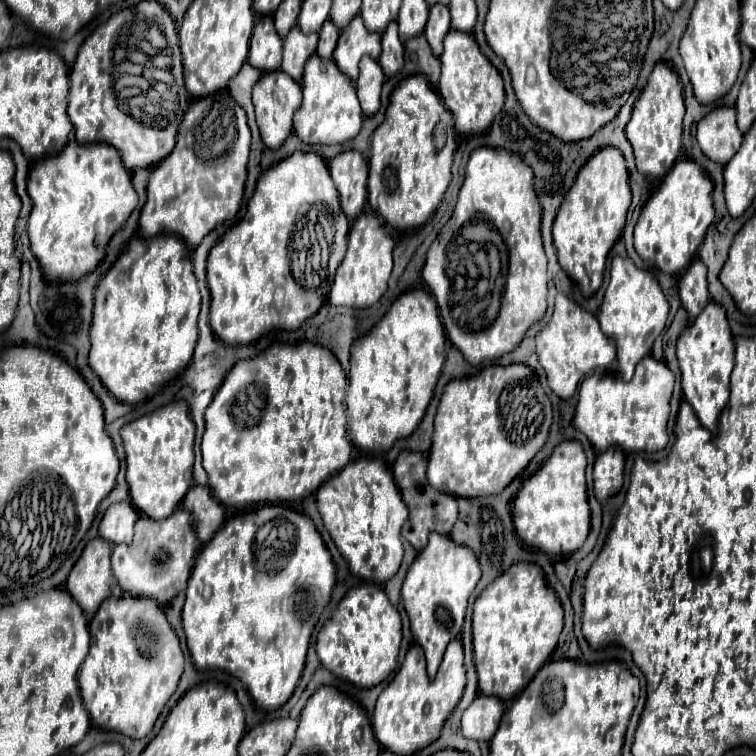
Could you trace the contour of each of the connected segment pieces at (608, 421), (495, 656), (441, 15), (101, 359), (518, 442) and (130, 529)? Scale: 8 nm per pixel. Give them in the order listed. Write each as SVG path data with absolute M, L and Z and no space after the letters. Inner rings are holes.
M646 356L642 362L638 362L636 374L630 382L612 372L592 374L580 384L574 426L588 436L598 452L614 444L622 446L626 452L662 450L668 442L666 420L670 414L668 402L672 396L672 386L674 374L664 362L654 360L652 356Z
M516 562L514 566L510 566L510 570L506 570L506 574L500 574L498 580L494 580L474 602L474 614L472 614L474 664L478 672L480 692L496 696L500 700L516 698L526 688L526 682L534 678L540 666L546 664L552 650L556 648L562 630L562 618L564 618L562 604L558 602L554 590L548 588L542 568L538 564Z
M434 4L430 8L430 18L428 18L428 24L424 28L424 36L428 38L428 44L430 44L430 48L432 48L432 52L436 56L442 54L442 40L444 40L448 30L450 30L450 12L448 12L448 6Z
M178 236L134 238L124 248L112 268L100 278L94 294L94 314L90 328L90 366L102 378L110 394L120 402L136 404L154 396L170 378L174 378L192 358L198 338L200 292L190 266L190 250Z
M526 364L492 365L475 376L452 380L444 388L434 418L434 434L428 456L428 482L436 490L452 496L476 498L498 494L544 446L550 424L552 404L544 394L536 372Z
M118 502L110 506L100 520L98 536L104 538L110 544L120 544L120 542L130 542L134 534L134 522L138 520L138 512L134 506L126 502Z

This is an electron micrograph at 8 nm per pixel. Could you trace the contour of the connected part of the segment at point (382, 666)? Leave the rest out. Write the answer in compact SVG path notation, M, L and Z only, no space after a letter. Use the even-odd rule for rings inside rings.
M362 584L350 588L338 602L332 618L318 634L316 652L326 670L362 688L372 688L382 682L396 666L402 640L402 618L396 606L388 600L382 586Z

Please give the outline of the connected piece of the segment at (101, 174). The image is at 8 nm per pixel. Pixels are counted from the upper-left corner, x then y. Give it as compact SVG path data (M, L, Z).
M104 142L68 144L58 156L35 161L28 174L28 194L32 198L32 214L28 220L30 246L48 280L78 280L94 270L106 256L110 238L124 228L128 216L138 206L138 196L130 182L130 170L122 166L118 150Z

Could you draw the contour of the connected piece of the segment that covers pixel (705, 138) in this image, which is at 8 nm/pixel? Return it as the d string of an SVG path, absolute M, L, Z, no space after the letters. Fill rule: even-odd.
M722 106L706 114L698 122L696 138L710 160L726 164L742 144L742 132L736 126L736 110Z

